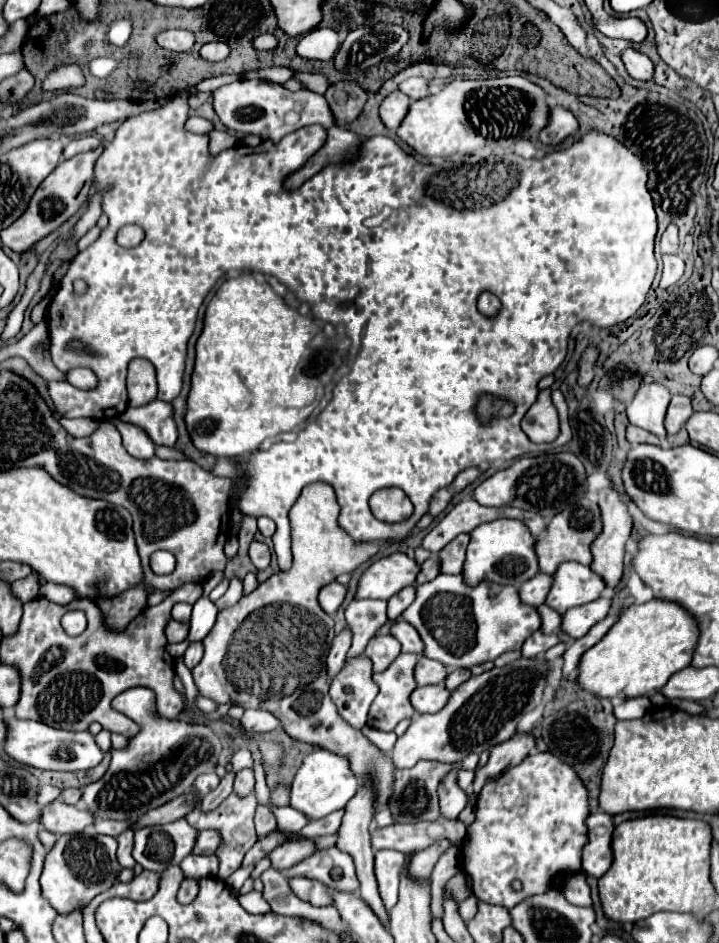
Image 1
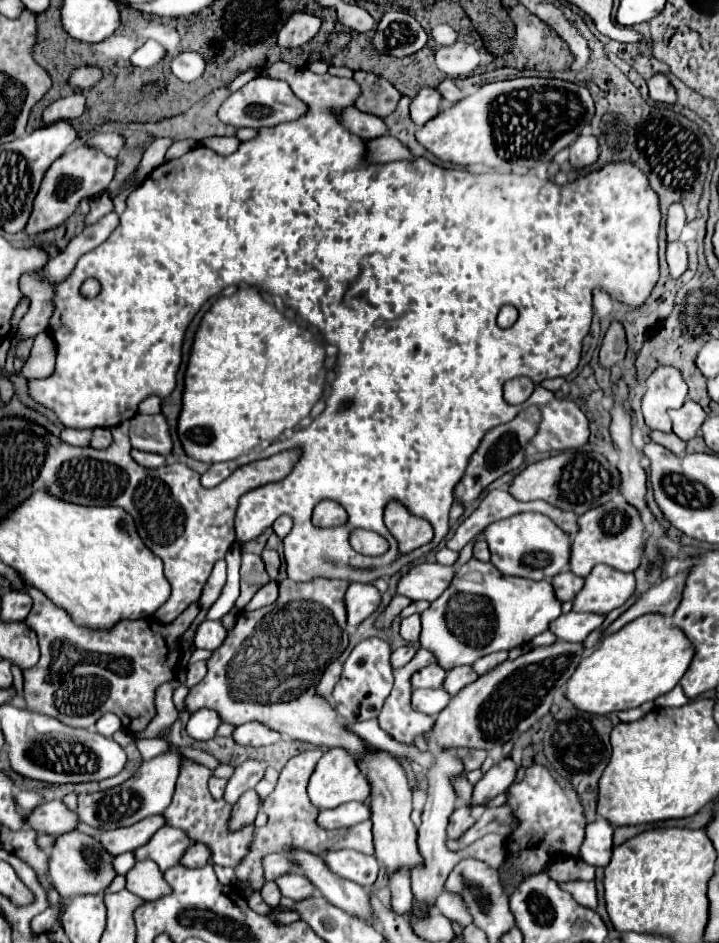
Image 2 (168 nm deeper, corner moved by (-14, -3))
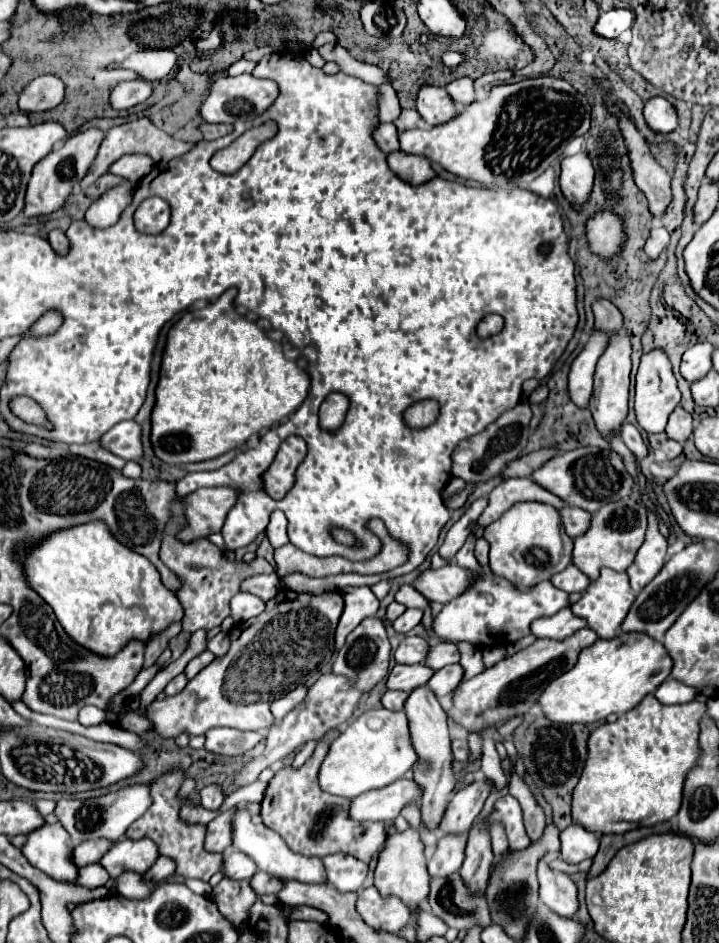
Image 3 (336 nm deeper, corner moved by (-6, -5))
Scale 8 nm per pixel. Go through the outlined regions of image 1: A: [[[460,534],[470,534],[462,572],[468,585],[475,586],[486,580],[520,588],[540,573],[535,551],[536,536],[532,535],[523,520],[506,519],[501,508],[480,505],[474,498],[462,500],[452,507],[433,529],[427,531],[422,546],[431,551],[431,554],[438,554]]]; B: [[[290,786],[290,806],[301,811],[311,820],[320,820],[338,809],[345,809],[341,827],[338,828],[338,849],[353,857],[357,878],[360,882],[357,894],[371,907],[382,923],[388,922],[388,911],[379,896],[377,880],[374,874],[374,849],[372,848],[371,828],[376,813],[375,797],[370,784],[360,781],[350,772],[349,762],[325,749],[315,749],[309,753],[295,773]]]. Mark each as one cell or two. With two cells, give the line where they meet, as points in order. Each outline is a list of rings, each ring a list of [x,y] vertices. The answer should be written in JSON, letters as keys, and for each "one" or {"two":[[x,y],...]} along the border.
{"A":{"two":[[503,517],[500,516],[482,522],[469,533]]},"B":{"two":[[360,784],[356,793],[344,807]]}}

